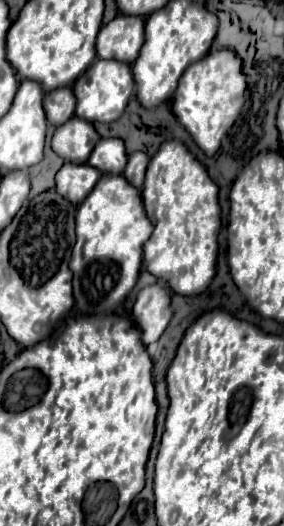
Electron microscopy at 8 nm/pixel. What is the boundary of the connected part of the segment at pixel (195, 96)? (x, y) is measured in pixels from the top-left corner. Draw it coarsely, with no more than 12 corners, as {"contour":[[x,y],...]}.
{"contour":[[231,50],[189,66],[173,112],[205,154],[241,114],[247,82]]}

